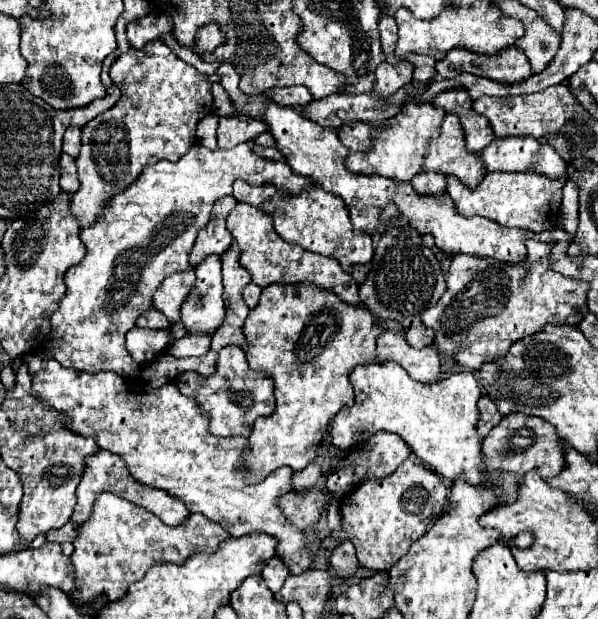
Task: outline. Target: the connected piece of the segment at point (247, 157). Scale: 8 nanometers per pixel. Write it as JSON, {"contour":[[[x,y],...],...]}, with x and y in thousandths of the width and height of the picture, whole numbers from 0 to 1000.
{"contour":[[[329,228],[316,241],[316,247],[309,247],[296,263],[266,260],[266,267],[239,273],[232,292],[226,292],[219,305],[209,305],[196,318],[186,318],[186,325],[179,328],[182,338],[176,338],[172,351],[166,351],[159,363],[135,373],[135,389],[145,409],[132,428],[119,431],[109,441],[112,470],[99,486],[95,502],[85,509],[85,538],[75,554],[75,564],[109,593],[145,603],[189,599],[216,612],[232,596],[232,590],[209,564],[209,538],[226,528],[226,519],[246,499],[256,496],[256,473],[266,467],[276,447],[323,435],[316,425],[316,405],[326,393],[329,373],[349,357],[356,328],[376,315],[386,315],[386,299],[396,289],[406,289],[416,299],[430,302],[453,296],[463,309],[480,315],[500,315],[503,309],[527,302],[527,292],[513,286],[497,286],[497,279],[490,279],[480,263],[430,254],[416,231],[396,234],[390,241],[353,244]]]}

